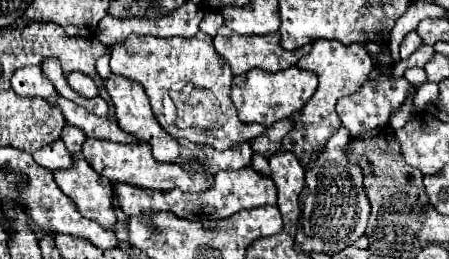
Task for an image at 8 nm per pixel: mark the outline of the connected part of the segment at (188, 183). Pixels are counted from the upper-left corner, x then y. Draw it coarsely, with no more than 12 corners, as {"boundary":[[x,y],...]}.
{"boundary":[[86,139],[96,173],[146,189],[204,191],[214,177],[160,163],[142,141]]}

